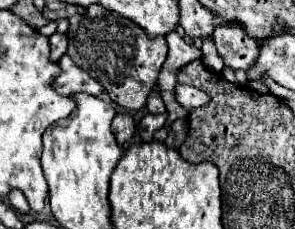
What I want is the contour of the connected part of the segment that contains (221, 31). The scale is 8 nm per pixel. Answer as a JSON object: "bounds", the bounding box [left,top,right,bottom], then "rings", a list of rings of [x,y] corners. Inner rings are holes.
{"bounds":[212,24,260,70],"rings":[[[218,24],[212,40],[220,58],[224,60],[224,66],[232,70],[248,70],[260,54],[258,42],[252,42],[252,38],[248,38],[248,34],[244,34],[244,30],[238,26]]]}

